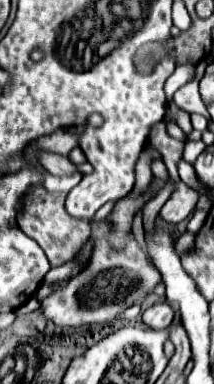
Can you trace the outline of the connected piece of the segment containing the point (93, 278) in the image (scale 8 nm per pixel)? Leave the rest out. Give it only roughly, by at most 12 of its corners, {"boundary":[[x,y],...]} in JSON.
{"boundary":[[107,219],[83,273],[41,301],[55,325],[109,323],[161,275],[129,235],[111,251]]}

